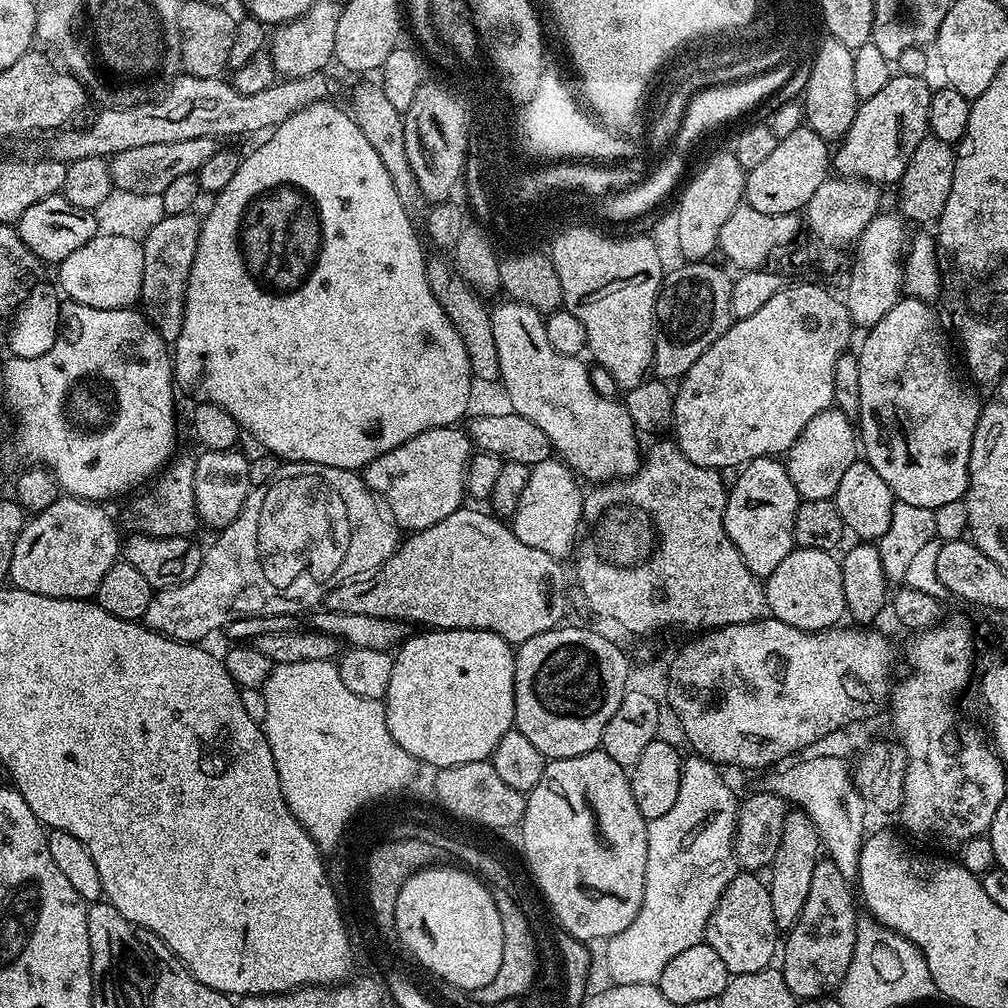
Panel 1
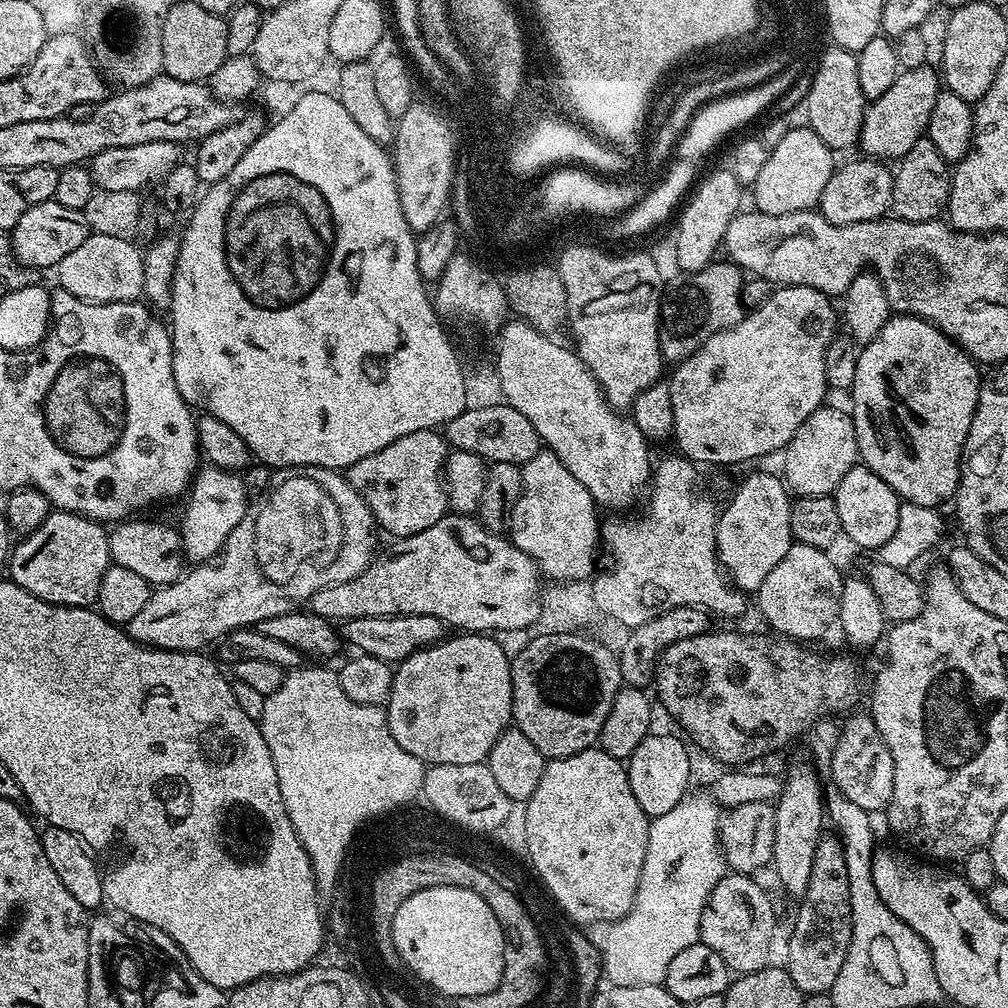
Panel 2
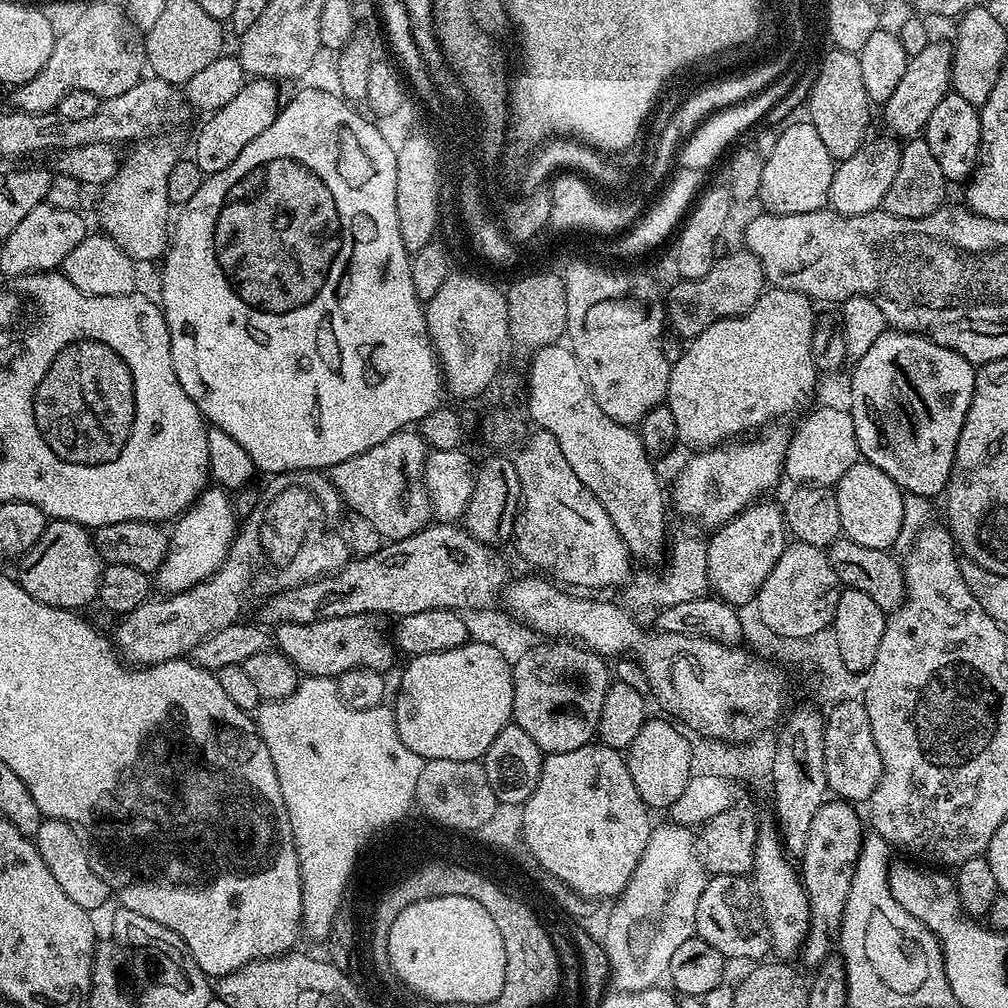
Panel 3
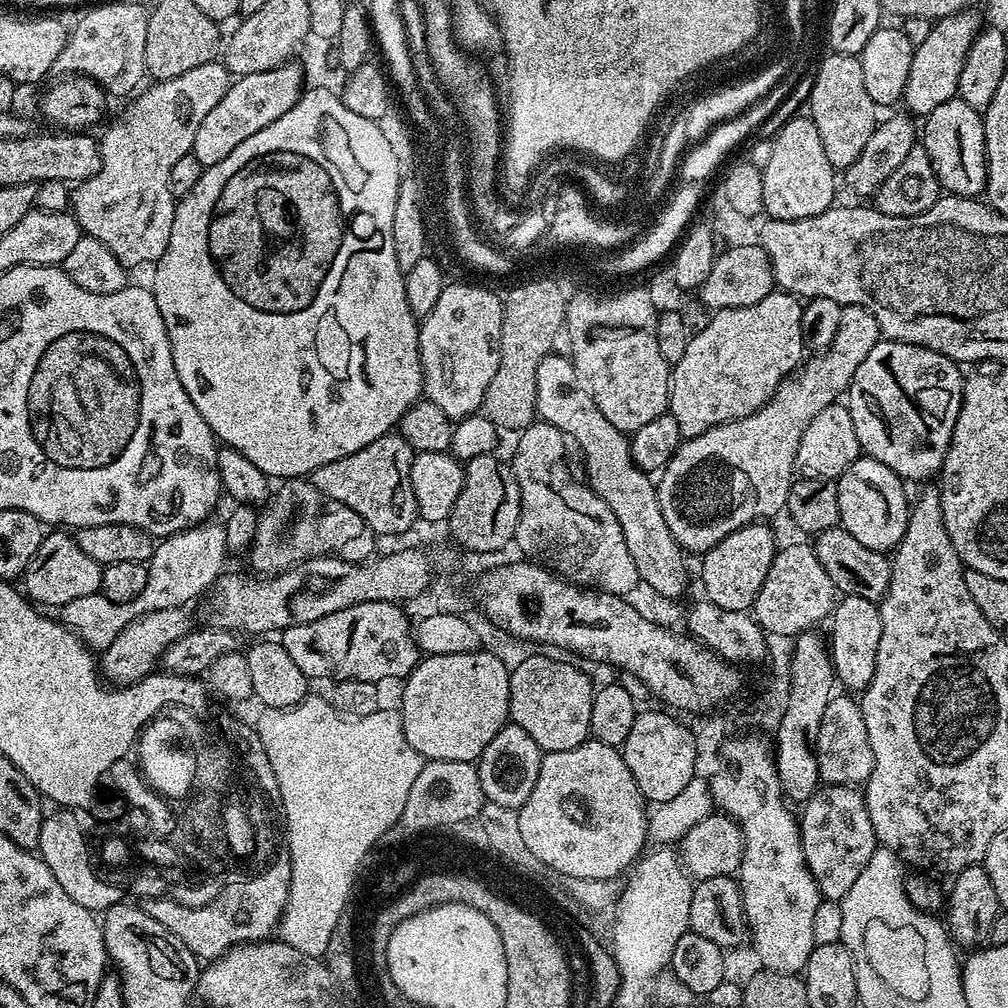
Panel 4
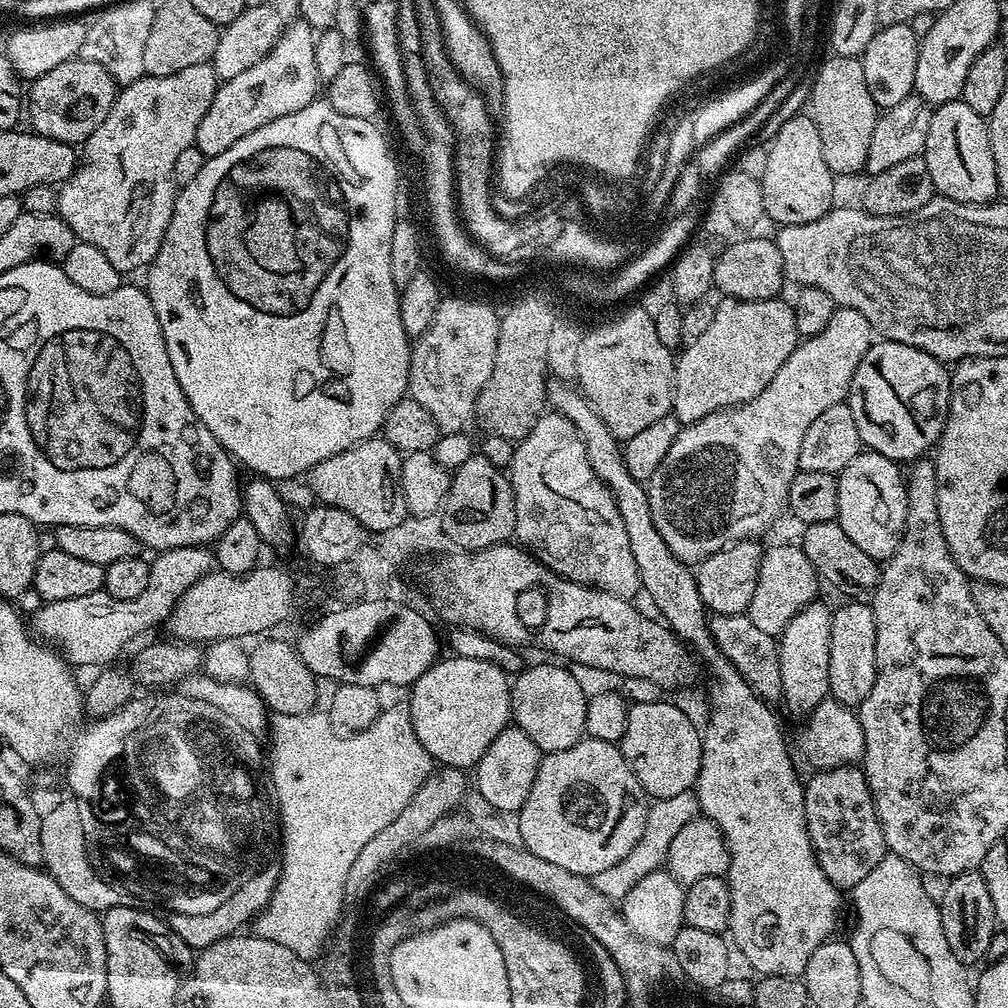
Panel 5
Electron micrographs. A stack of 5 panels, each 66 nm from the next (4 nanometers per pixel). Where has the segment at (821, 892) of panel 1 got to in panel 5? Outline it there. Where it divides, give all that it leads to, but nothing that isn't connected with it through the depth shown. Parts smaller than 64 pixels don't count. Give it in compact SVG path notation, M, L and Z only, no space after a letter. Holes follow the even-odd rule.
M851 764L816 770L811 774L813 776L804 784L810 842L826 878L830 878L836 888L851 890L874 870L874 866L878 866L878 862L882 862L884 856L889 855L868 779L864 777L863 767Z

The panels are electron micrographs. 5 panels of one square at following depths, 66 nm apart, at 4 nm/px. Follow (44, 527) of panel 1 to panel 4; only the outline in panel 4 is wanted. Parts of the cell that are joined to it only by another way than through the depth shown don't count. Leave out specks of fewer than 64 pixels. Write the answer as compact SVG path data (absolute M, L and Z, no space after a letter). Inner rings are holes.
M52 530L45 535L44 541L24 567L22 591L33 605L49 604L50 607L60 610L65 604L74 602L74 598L97 595L100 592L101 571L102 565L86 555L67 531Z

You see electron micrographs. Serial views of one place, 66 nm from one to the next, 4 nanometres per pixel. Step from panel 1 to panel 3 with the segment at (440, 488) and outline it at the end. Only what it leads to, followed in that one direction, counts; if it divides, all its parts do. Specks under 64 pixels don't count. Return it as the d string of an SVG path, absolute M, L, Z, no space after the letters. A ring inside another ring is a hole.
M419 431L395 432L386 438L386 442L378 442L378 446L370 446L370 450L354 454L354 458L346 458L346 462L338 462L333 468L327 469L326 475L336 488L336 496L341 501L344 499L378 535L385 536L385 541L405 540L428 527L432 516L428 491L424 485L424 463L429 451Z

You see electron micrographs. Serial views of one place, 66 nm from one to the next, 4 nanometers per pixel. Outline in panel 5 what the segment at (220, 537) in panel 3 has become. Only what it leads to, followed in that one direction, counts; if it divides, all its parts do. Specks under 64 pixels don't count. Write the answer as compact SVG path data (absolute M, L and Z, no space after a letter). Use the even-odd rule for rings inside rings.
M207 547L168 548L159 553L150 563L150 582L138 598L119 600L103 590L94 594L82 594L82 598L49 600L41 603L40 609L30 616L30 628L41 641L55 648L69 665L81 664L95 669L108 666L128 640L143 634L155 624L163 625L174 610L178 598L198 582L207 572L213 571L214 556ZM95 664L100 664L96 665Z

